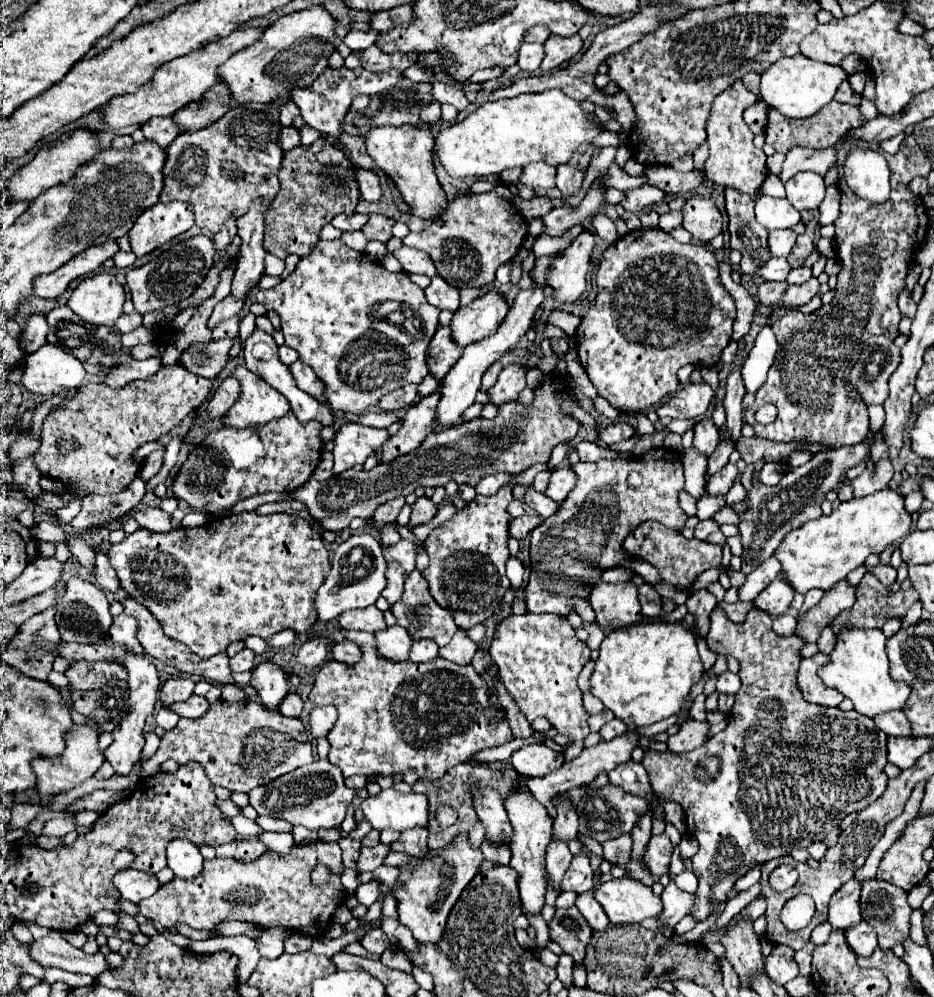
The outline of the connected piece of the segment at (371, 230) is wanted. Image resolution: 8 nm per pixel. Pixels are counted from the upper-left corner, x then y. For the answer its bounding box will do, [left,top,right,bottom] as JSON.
[362,213,394,243]

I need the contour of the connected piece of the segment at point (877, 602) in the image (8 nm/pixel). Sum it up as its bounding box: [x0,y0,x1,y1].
[830,573,916,631]

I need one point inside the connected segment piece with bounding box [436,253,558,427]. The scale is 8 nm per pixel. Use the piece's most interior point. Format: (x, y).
(459, 388)

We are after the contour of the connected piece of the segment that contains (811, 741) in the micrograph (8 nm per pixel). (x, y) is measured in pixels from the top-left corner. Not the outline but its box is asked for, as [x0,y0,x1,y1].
[642,607,888,921]

